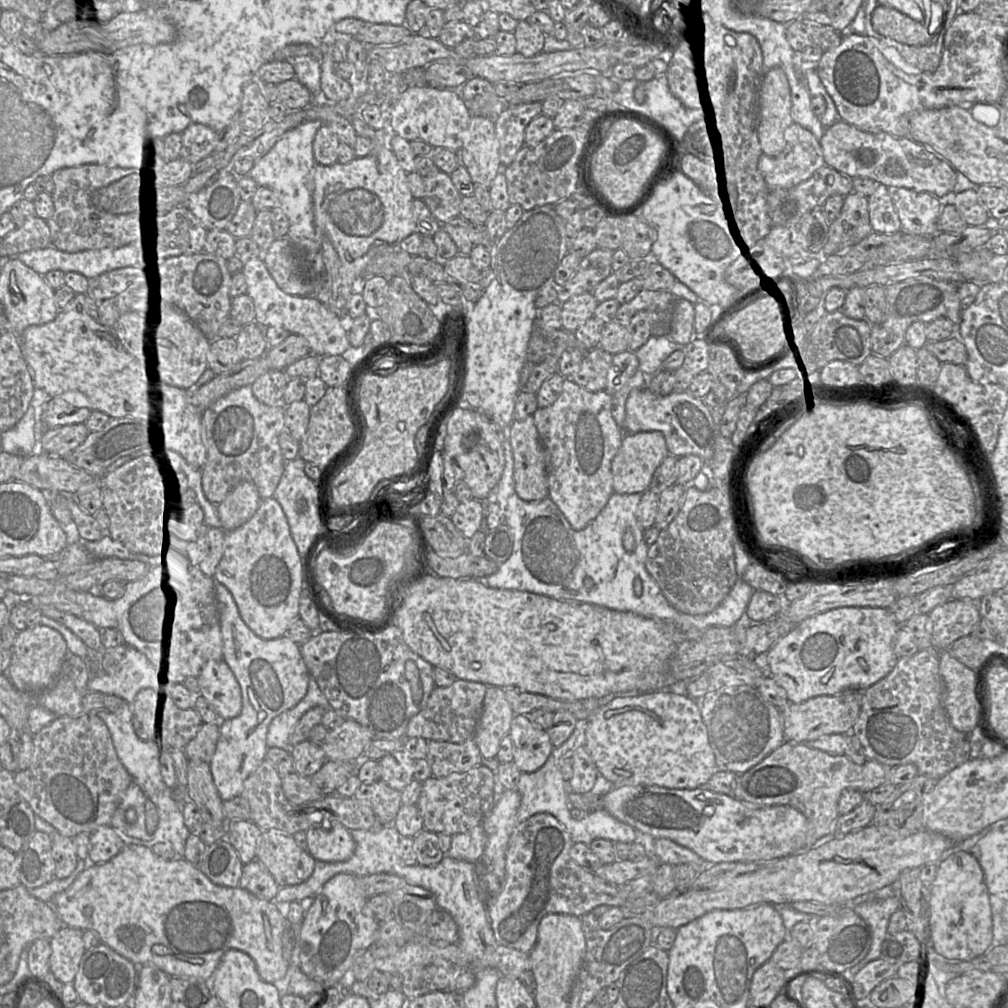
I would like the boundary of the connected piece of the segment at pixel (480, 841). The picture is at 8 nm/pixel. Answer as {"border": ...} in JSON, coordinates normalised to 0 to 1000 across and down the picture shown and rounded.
{"border":[[[479,817],[470,822],[448,828],[444,849],[471,857],[480,847],[483,829]]]}

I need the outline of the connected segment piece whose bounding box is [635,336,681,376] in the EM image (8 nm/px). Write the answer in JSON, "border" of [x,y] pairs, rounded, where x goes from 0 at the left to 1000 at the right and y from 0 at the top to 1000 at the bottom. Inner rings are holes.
{"border":[[[646,333],[643,338],[630,348],[633,355],[633,367],[641,373],[652,370],[658,358],[676,344],[663,333]]]}

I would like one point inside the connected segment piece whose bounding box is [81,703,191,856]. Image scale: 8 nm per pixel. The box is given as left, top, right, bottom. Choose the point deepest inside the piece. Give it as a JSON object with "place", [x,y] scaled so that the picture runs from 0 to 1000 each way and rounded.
{"place":[151,808]}

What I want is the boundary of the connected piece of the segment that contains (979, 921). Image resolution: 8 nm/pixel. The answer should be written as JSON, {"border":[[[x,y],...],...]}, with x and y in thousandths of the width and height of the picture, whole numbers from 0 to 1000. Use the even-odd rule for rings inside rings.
{"border":[[[949,837],[931,856],[929,870],[923,880],[922,914],[926,939],[939,951],[962,952],[975,947],[986,938],[982,887],[976,874],[974,861],[961,844],[950,842]]]}

